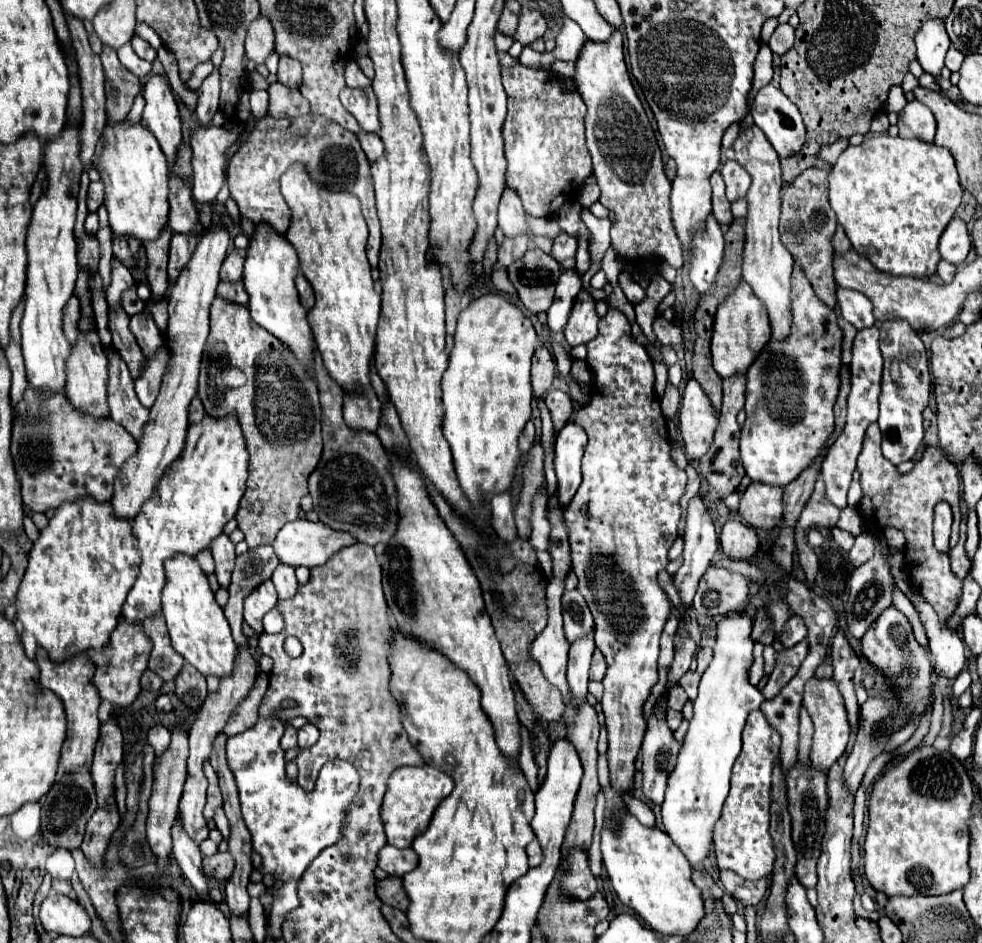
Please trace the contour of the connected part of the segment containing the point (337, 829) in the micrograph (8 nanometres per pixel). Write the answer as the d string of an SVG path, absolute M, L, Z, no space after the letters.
M260 717L254 727L234 735L226 743L228 765L240 795L242 819L252 835L254 851L262 857L264 875L272 875L280 883L286 883L288 879L298 881L308 863L322 849L342 839L348 823L348 809L360 787L356 767L338 759L322 767L322 777L318 777L316 787L310 793L288 781L284 751L280 749L284 729L286 727L278 719Z

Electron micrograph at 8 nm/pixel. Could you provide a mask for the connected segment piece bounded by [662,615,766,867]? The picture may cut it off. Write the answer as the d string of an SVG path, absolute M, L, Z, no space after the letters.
M748 615L722 617L718 623L714 659L702 675L698 697L694 701L694 717L684 737L672 777L668 777L666 799L662 803L662 823L692 867L702 863L712 849L712 831L720 819L720 811L730 789L730 775L734 761L740 755L740 735L746 717L766 701L762 691L748 683L748 667L752 663L754 647L750 629L752 619Z

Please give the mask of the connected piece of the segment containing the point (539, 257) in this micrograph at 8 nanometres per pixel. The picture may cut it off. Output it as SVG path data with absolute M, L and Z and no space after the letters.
M528 249L524 259L508 267L508 277L516 287L524 307L538 315L548 311L554 299L554 287L560 277L560 265L544 251Z

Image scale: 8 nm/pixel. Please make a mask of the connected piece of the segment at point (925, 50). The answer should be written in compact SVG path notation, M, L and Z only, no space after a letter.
M940 19L924 23L924 27L916 33L916 59L920 61L922 69L932 77L940 77L948 47L950 39L944 29L944 21Z

